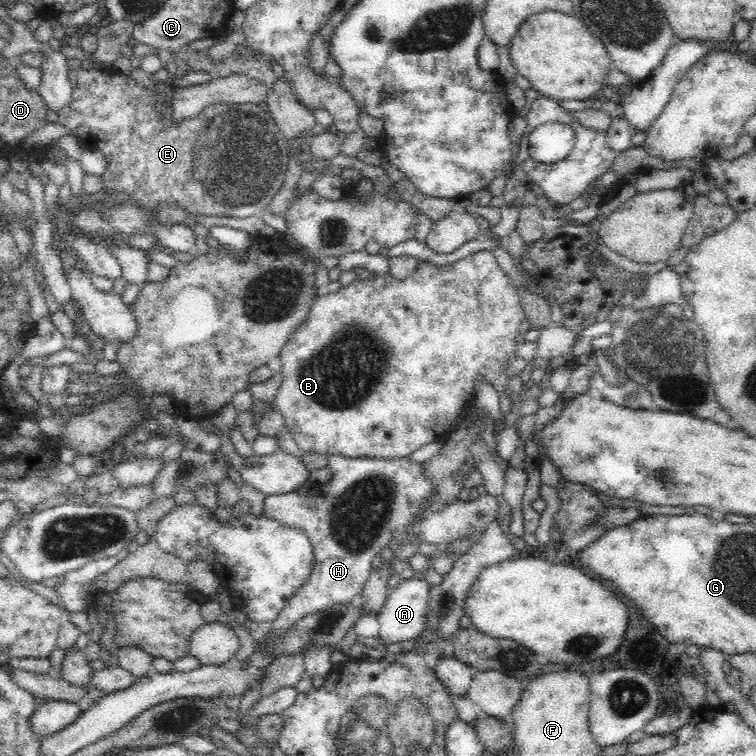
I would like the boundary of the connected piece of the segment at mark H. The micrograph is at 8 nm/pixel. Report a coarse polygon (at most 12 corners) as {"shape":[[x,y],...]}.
{"shape":[[409,456],[327,457],[327,482],[268,495],[312,573],[280,633],[352,603],[437,491]]}

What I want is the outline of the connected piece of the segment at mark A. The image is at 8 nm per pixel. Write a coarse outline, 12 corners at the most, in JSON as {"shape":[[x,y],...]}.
{"shape":[[402,580],[377,614],[381,645],[426,627],[430,584]]}

